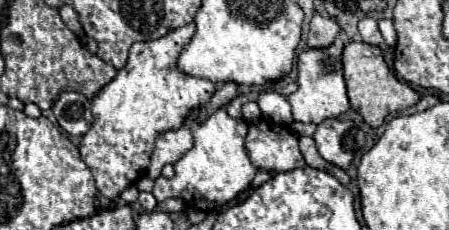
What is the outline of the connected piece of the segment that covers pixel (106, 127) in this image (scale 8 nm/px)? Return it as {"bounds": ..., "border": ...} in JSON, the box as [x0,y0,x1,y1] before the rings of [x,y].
{"bounds":[78,22,216,198],"border":[[[194,22],[176,28],[158,40],[134,42],[126,66],[92,96],[90,110],[94,122],[82,136],[78,150],[102,196],[116,198],[124,188],[146,176],[156,136],[162,134],[162,130],[182,126],[192,108],[202,106],[212,98],[216,88],[210,80],[184,76],[176,68],[178,54],[182,52],[182,46],[190,42],[190,34],[194,34]]]}

